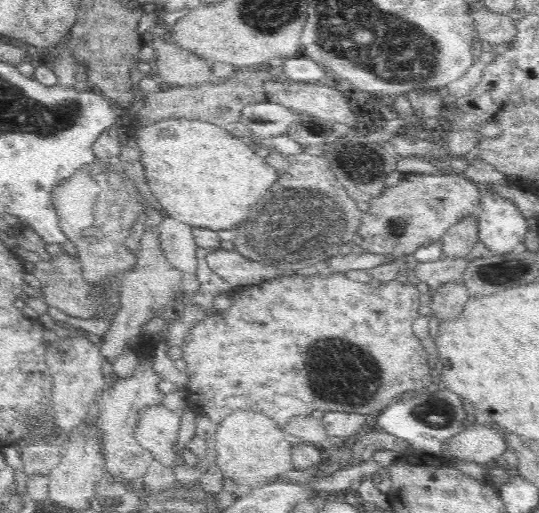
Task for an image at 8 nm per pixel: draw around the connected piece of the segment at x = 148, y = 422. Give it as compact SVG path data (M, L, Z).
M163 405L147 407L141 411L135 439L154 460L165 466L185 465L183 456L175 454L175 443L180 430L181 415L178 411L169 411Z

